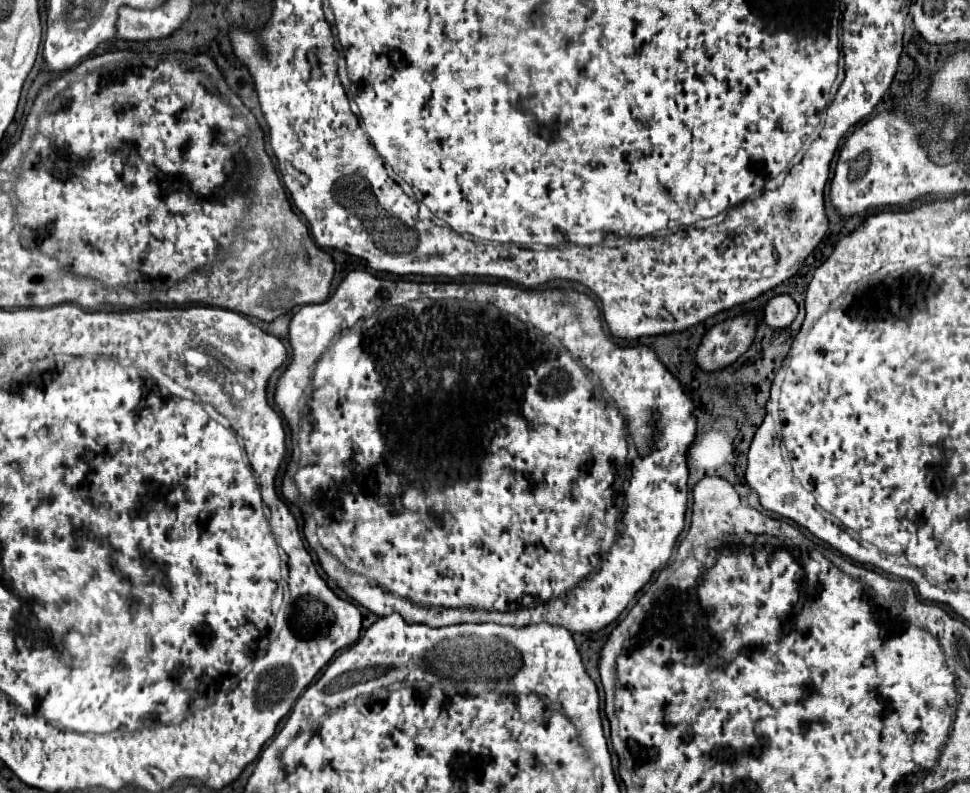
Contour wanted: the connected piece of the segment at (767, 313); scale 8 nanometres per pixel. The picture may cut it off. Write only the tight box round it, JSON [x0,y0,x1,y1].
[764,293,798,329]

